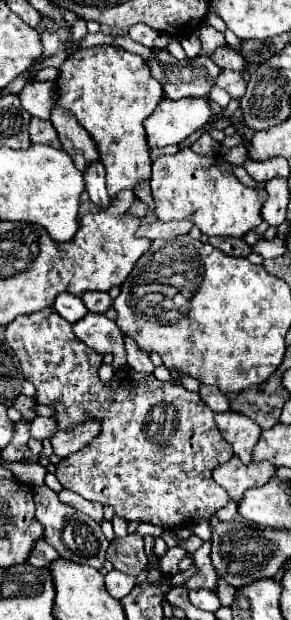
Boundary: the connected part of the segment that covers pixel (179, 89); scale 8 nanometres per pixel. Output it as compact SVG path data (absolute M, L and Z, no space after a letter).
M165 48L155 50L155 58L145 60L149 64L151 76L161 80L165 98L179 100L187 96L207 96L213 80L219 76L221 68L213 64L211 58L197 56L191 60L177 60Z

